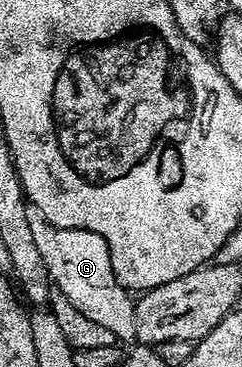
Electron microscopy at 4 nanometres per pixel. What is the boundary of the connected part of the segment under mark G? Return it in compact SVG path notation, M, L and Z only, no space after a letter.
M26 202L26 209L27 222L31 228L35 246L39 248L39 254L43 257L43 265L47 265L50 284L56 291L63 293L63 297L67 297L67 301L71 301L71 305L75 305L75 309L79 309L79 313L83 313L89 320L96 321L99 325L104 325L110 333L115 333L118 344L136 344L135 309L137 305L129 288L123 286L115 277L107 241L103 241L103 237L99 237L99 233L91 233L87 229L62 231L60 227L51 225L51 221L47 221L47 217L43 217L43 213L34 203Z

